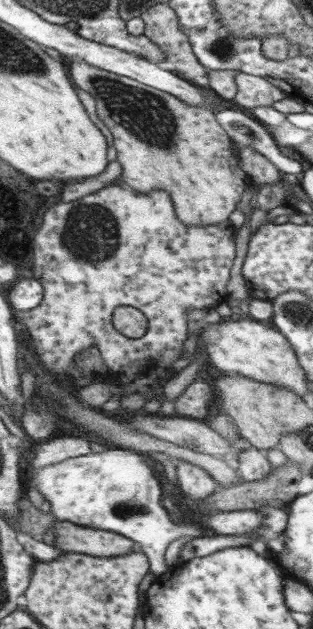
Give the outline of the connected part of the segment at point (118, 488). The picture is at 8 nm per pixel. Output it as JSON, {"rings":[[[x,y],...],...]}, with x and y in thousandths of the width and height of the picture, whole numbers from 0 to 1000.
{"rings":[[[339,709],[323,720],[291,720],[246,728],[163,736],[147,742],[83,747],[83,765],[144,792],[160,816],[182,830],[214,828],[272,839],[367,846],[431,859],[479,892],[479,908],[495,916],[537,911],[543,903],[521,893],[521,878],[534,865],[572,855],[623,855],[652,851],[642,833],[559,835],[527,809],[508,803],[514,774],[489,758],[460,720]]]}

